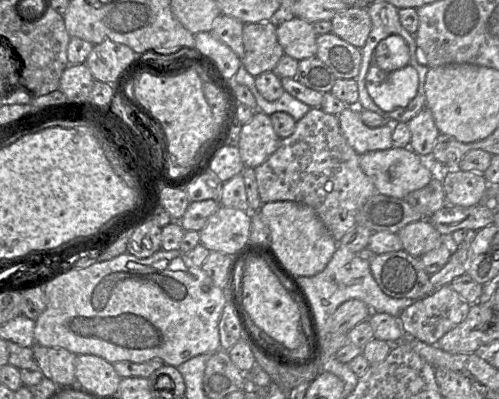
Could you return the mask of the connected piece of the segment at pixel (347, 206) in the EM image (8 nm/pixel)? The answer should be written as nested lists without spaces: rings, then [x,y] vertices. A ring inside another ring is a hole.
[[[319,107],[311,108],[298,120],[294,132],[281,139],[277,150],[254,170],[262,204],[293,201],[313,208],[336,242],[356,225],[358,210],[377,193],[373,182],[360,167],[359,155],[343,136],[337,115],[327,114]]]

